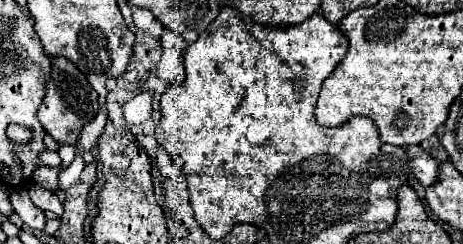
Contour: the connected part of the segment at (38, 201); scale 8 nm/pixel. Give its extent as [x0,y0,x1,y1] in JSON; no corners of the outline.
[29,185,63,219]

